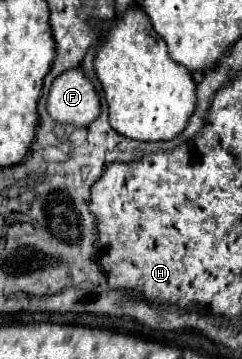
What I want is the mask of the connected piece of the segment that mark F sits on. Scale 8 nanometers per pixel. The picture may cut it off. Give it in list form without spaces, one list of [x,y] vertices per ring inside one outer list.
[[[74,68],[52,82],[46,110],[58,124],[88,126],[100,114],[100,100],[82,70]]]

